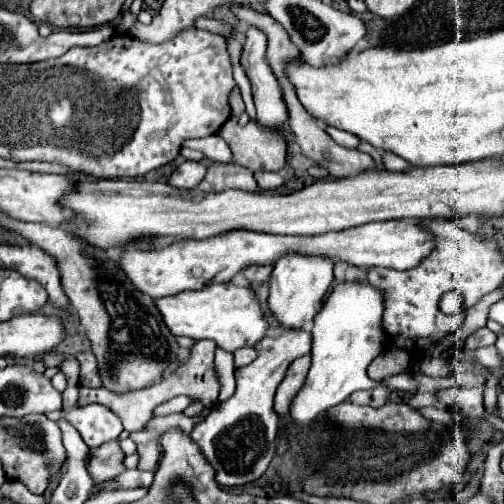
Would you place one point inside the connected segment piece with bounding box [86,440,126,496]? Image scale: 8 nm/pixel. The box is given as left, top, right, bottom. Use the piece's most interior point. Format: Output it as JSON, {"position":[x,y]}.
{"position":[106,462]}

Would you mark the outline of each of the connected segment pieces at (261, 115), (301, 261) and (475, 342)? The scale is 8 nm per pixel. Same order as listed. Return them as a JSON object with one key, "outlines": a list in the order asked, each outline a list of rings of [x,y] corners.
{"outlines":[[[[248,26],[240,64],[252,84],[252,96],[254,96],[254,104],[256,104],[256,112],[258,112],[258,124],[264,128],[272,128],[272,130],[284,130],[284,126],[288,122],[288,110],[286,110],[286,102],[282,98],[280,84],[266,62],[266,44],[268,44],[266,34],[256,26]]],[[[296,252],[284,254],[276,264],[270,276],[270,296],[268,304],[276,320],[284,328],[302,328],[304,320],[312,320],[322,306],[322,296],[334,280],[334,260],[324,256],[304,256]]],[[[486,326],[484,328],[478,328],[474,334],[468,336],[466,340],[466,350],[474,350],[474,348],[480,348],[480,346],[492,346],[496,342],[496,334],[490,332]]]]}

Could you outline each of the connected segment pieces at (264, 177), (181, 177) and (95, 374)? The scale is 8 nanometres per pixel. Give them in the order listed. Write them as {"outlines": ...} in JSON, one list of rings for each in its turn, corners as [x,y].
{"outlines":[[[[258,170],[258,172],[254,172],[254,178],[256,178],[256,182],[258,182],[258,186],[262,190],[274,190],[274,188],[278,188],[278,186],[284,184],[284,178],[282,178],[280,172]]],[[[186,160],[174,170],[168,184],[180,186],[180,188],[192,188],[192,186],[198,186],[198,182],[204,178],[204,174],[206,174],[206,166],[202,162]]],[[[82,352],[77,355],[80,366],[79,383],[82,386],[90,386],[90,388],[98,388],[100,382],[100,372],[98,372],[98,362],[94,358],[92,352]]]]}

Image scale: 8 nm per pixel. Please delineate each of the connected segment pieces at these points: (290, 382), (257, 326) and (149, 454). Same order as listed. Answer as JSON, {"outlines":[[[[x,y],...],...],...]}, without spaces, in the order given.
{"outlines":[[[[310,356],[296,358],[296,360],[288,366],[286,376],[284,376],[284,380],[280,382],[280,386],[278,386],[278,390],[276,390],[276,398],[274,398],[274,410],[276,410],[278,416],[288,416],[292,398],[294,398],[294,396],[298,394],[298,390],[304,386],[308,368],[310,368]]],[[[232,282],[208,284],[196,292],[180,292],[156,300],[158,310],[174,336],[188,336],[194,340],[214,340],[220,348],[234,352],[242,346],[254,346],[268,332],[268,322],[258,304],[256,294],[250,288],[238,288]]],[[[204,408],[200,412],[200,416],[184,416],[184,414],[170,414],[170,416],[162,416],[162,418],[152,418],[144,430],[138,430],[138,432],[132,432],[130,438],[136,438],[136,444],[138,444],[138,454],[140,454],[140,464],[138,468],[140,470],[156,470],[158,466],[158,460],[160,460],[160,454],[162,454],[162,446],[160,446],[160,434],[168,432],[168,430],[174,430],[174,428],[180,428],[182,432],[190,434],[192,428],[196,426],[196,422],[204,420],[208,416],[208,408]]]]}

